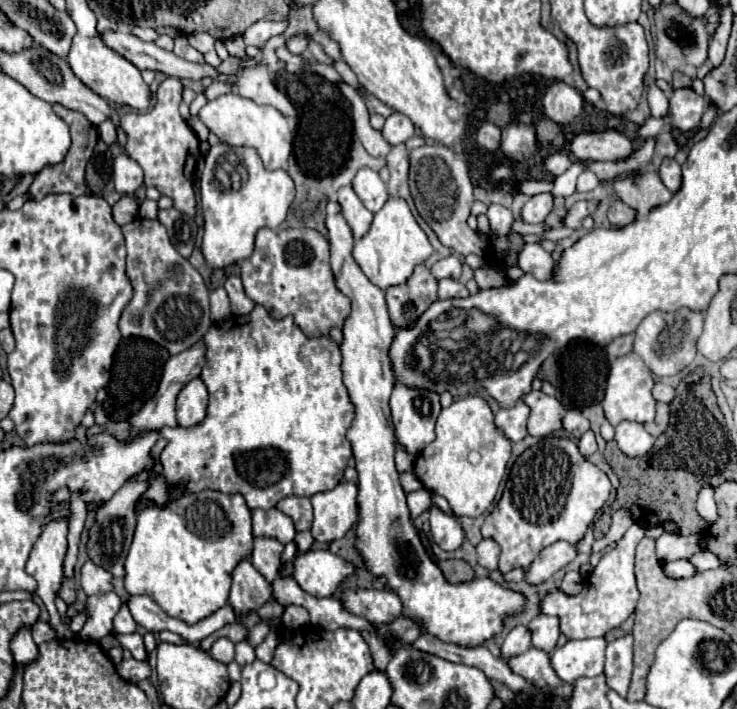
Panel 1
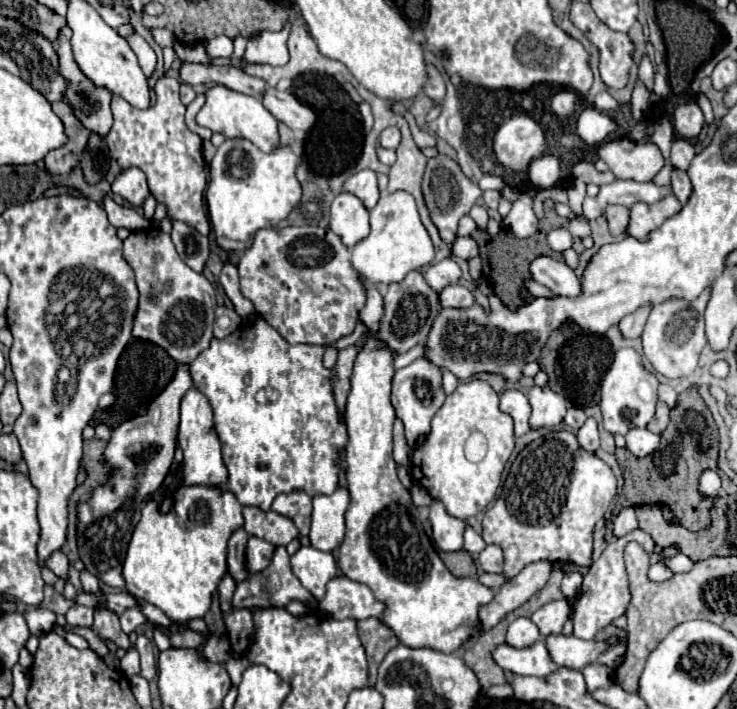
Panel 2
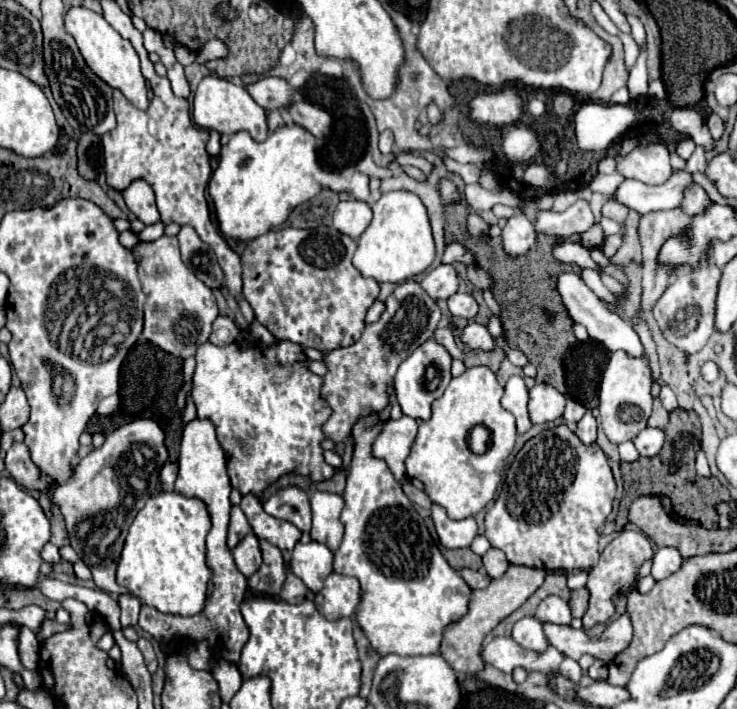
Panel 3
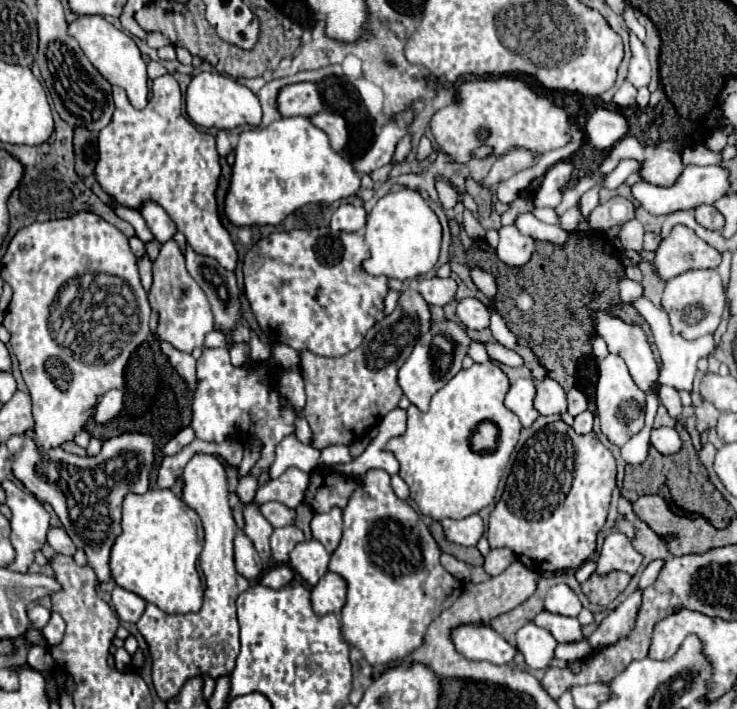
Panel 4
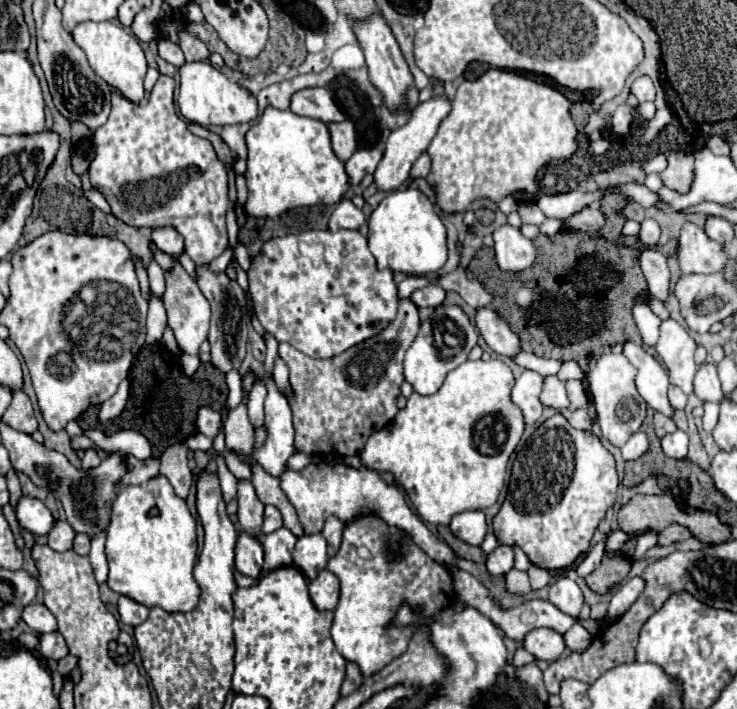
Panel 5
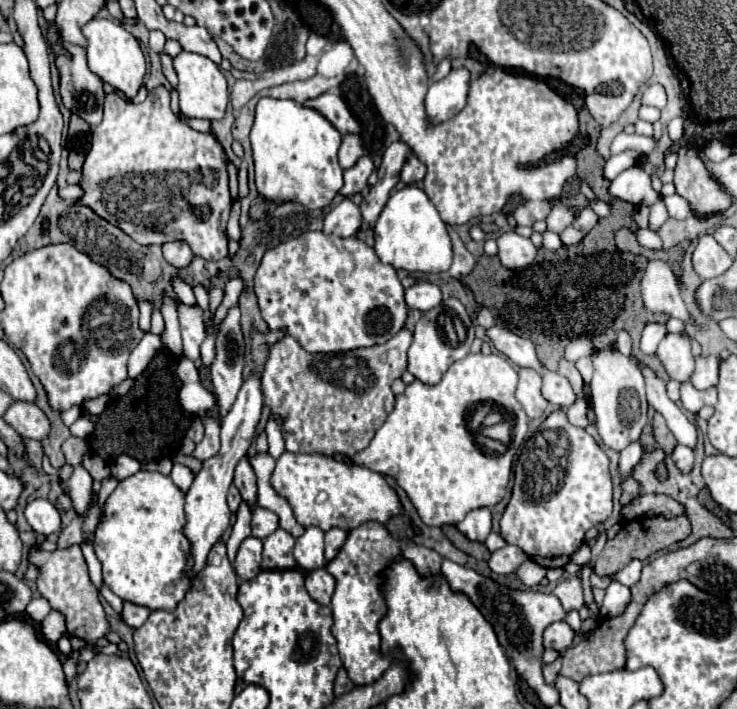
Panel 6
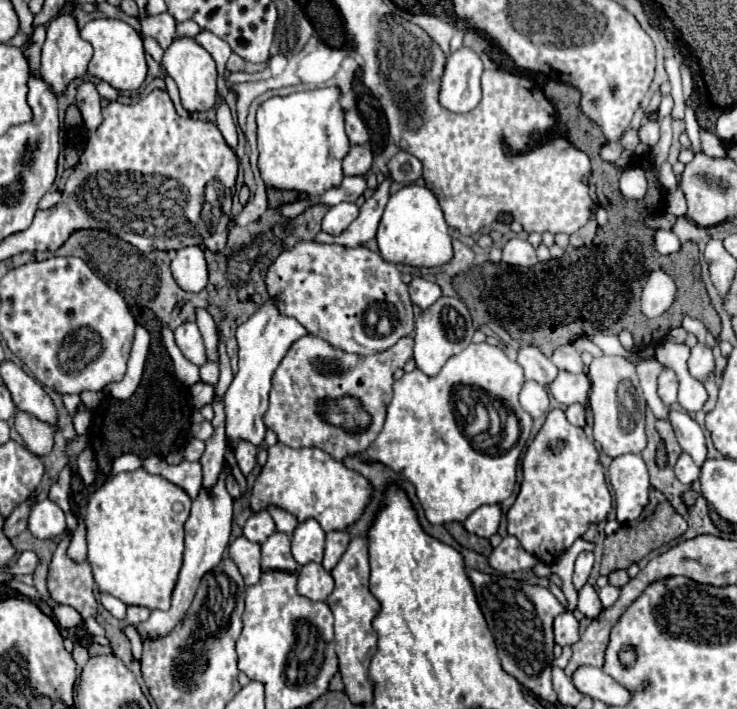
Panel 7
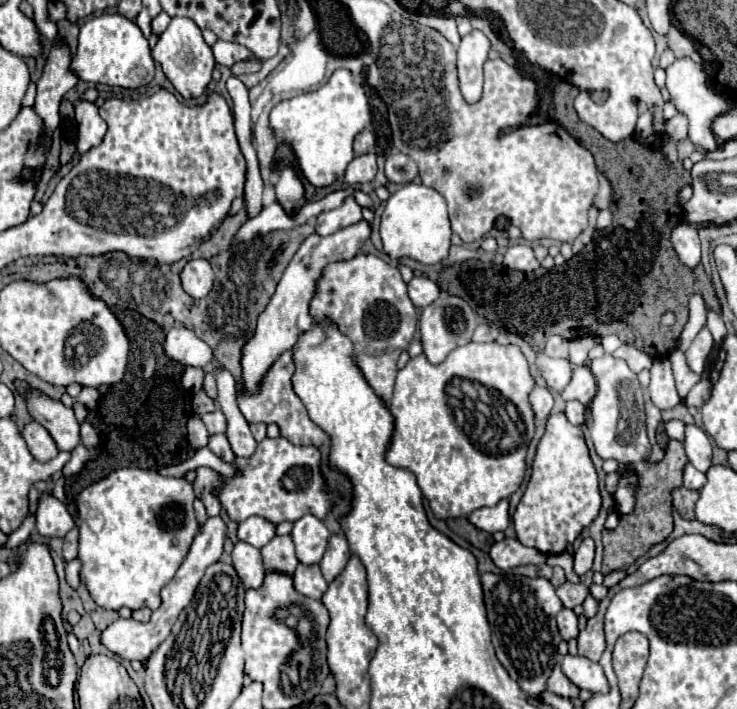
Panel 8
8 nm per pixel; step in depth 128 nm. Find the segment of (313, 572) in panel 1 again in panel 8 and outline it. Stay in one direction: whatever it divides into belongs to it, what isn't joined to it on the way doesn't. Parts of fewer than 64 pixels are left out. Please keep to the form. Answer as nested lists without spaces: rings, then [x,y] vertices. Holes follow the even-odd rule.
[[[304,514],[294,522],[292,540],[296,546],[296,556],[302,564],[318,564],[326,552],[328,538],[328,528],[312,514]]]

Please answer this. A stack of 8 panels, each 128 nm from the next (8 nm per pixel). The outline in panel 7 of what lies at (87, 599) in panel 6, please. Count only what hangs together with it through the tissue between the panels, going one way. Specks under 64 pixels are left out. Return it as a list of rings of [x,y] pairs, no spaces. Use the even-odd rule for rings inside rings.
[[[70,532],[58,544],[48,568],[46,586],[50,598],[60,604],[72,606],[82,618],[94,618],[98,612],[98,602],[94,598],[96,582],[92,578],[92,568],[88,566],[88,560],[74,562],[68,558],[68,542]]]

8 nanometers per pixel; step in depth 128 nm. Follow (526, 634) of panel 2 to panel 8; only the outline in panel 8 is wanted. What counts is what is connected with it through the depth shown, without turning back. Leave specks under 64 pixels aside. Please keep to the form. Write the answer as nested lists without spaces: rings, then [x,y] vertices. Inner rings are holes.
[[[562,608],[562,612],[558,614],[558,630],[562,640],[570,640],[578,636],[578,618],[570,608]]]

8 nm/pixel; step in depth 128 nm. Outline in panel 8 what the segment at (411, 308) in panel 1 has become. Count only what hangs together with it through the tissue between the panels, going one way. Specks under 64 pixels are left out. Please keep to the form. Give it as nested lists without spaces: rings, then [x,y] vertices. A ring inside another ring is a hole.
[[[292,350],[284,352],[268,370],[266,378],[264,378],[264,384],[262,384],[262,390],[256,394],[256,396],[238,396],[238,406],[240,406],[240,412],[244,414],[244,418],[248,422],[264,422],[264,424],[278,424],[280,426],[280,434],[296,444],[296,446],[322,446],[322,444],[328,444],[330,438],[328,434],[324,434],[324,430],[320,430],[320,426],[316,426],[304,404],[300,402],[300,398],[296,396],[294,388],[292,388],[292,374],[296,372],[296,364],[292,362]],[[392,350],[388,354],[380,356],[366,356],[366,354],[354,354],[354,362],[364,374],[364,380],[372,386],[374,394],[388,406],[392,398],[392,388],[394,388],[394,378],[396,378],[396,360],[404,350]]]

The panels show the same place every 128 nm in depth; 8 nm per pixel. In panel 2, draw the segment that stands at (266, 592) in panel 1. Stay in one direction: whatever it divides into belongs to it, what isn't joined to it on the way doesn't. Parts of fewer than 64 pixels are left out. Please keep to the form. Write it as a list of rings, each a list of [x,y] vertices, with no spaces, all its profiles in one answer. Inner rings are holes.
[[[244,528],[236,530],[228,542],[228,572],[236,580],[236,584],[244,582],[244,578],[250,578],[248,566],[244,566],[244,550],[246,550],[248,534]]]

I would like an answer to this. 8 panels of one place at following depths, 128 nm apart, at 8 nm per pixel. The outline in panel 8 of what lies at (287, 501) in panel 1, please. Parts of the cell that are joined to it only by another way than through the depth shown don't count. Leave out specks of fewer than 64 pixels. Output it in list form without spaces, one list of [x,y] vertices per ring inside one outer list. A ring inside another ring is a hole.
[[[248,518],[238,526],[238,540],[248,542],[256,548],[262,548],[266,542],[270,542],[276,534],[276,528],[272,522],[264,522],[264,518]]]

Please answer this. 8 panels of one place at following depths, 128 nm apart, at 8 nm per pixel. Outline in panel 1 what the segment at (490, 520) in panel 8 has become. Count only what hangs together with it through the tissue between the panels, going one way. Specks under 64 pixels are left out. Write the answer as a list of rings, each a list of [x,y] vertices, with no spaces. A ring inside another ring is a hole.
[[[440,508],[430,510],[430,528],[432,538],[442,550],[456,550],[464,542],[462,526],[448,514],[444,514]]]

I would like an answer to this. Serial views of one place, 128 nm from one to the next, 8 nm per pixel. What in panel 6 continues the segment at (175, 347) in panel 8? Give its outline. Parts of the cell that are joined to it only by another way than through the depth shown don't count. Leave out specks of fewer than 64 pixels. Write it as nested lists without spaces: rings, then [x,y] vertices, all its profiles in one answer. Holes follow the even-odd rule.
[[[178,302],[178,318],[182,326],[182,342],[184,342],[184,356],[196,360],[200,356],[200,344],[206,338],[204,330],[204,310],[196,306],[188,306]]]

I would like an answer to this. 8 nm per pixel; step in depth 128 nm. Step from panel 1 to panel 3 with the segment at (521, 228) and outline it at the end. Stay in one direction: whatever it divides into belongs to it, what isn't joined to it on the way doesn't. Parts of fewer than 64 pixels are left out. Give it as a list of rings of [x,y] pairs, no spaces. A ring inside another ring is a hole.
[[[599,223],[594,224],[588,231],[582,233],[581,241],[584,247],[600,247],[605,238],[604,232]]]

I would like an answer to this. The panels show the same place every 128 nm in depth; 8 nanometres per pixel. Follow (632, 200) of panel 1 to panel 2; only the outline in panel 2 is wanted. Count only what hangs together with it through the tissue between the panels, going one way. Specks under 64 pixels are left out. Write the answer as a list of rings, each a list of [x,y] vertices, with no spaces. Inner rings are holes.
[[[666,194],[660,202],[648,206],[644,202],[636,202],[636,206],[630,208],[630,226],[628,226],[628,234],[644,240],[654,228],[658,228],[666,218],[674,216],[678,210],[682,208],[682,204],[678,202],[678,198],[674,194]]]

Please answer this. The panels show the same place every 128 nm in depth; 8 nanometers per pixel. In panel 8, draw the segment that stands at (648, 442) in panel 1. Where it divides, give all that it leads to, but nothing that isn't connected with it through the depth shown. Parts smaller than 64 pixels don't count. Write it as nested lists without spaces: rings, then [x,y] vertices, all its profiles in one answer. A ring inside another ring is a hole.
[[[690,462],[684,466],[684,486],[692,490],[700,490],[706,484],[706,474],[696,470]]]

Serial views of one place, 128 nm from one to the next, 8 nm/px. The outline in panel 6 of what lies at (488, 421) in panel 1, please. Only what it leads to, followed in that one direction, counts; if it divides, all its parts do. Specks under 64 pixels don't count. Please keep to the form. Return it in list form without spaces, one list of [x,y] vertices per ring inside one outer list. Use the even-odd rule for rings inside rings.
[[[468,354],[464,360],[454,362],[444,378],[434,386],[414,380],[410,386],[406,386],[404,394],[396,398],[394,412],[386,418],[372,442],[358,452],[352,462],[356,466],[392,476],[408,494],[422,522],[428,526],[456,524],[474,508],[492,508],[504,496],[512,460],[528,428],[526,412],[514,398],[516,382],[518,374],[514,366],[500,354]],[[470,394],[500,394],[502,398],[498,400],[504,402],[500,406],[516,414],[514,430],[514,416],[506,412],[506,422],[512,436],[508,436],[508,444],[484,436],[482,430],[470,428],[474,436],[468,434],[464,414],[468,414]]]

